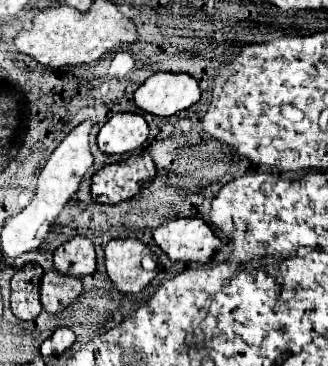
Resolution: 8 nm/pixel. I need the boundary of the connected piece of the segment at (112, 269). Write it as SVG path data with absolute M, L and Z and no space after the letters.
M112 239L106 245L106 271L114 287L122 293L142 291L156 275L156 271L146 271L140 261L148 253L148 247L136 239Z

